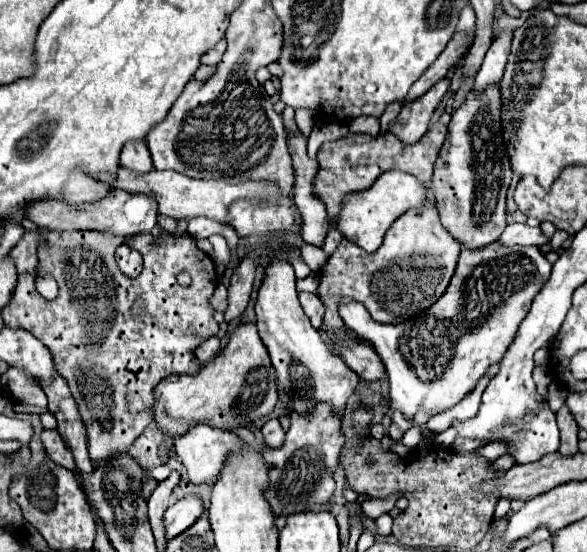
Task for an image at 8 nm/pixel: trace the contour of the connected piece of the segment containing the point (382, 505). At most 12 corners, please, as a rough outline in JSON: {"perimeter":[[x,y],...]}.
{"perimeter":[[400,494],[384,498],[358,496],[364,516],[376,520],[394,508]]}

